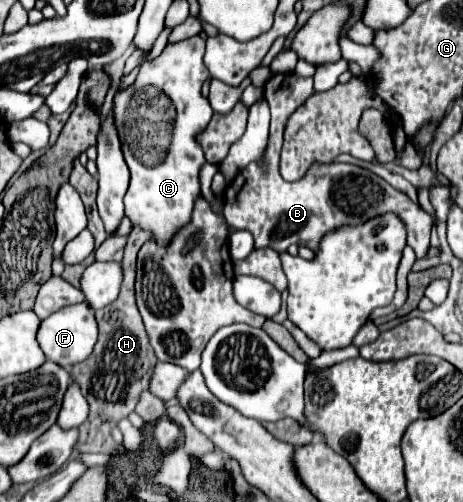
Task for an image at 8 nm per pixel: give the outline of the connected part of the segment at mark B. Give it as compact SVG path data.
M276 74L264 86L264 98L270 104L272 122L270 122L270 146L266 148L266 166L248 164L236 178L230 188L224 192L224 216L230 226L238 230L248 230L254 236L254 250L246 260L234 262L236 274L258 276L272 284L278 292L286 290L286 276L282 269L279 254L288 250L290 244L306 246L312 252L320 250L320 242L328 232L334 232L342 226L358 226L368 222L374 216L386 212L396 214L408 232L408 246L414 248L418 258L424 258L430 248L430 230L434 220L418 204L414 204L406 194L392 188L380 176L374 176L370 170L362 170L354 164L328 162L328 166L314 164L306 176L298 182L286 182L280 176L280 150L284 140L284 128L288 118L314 94L312 78L298 78L294 74Z

